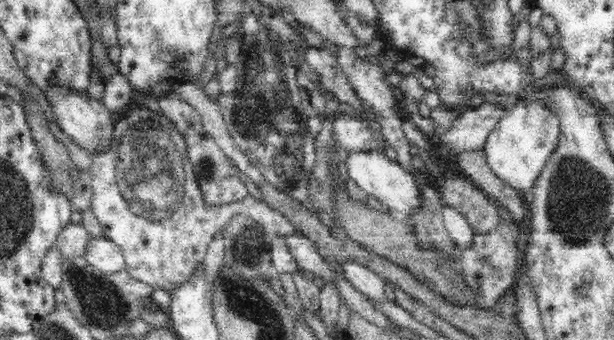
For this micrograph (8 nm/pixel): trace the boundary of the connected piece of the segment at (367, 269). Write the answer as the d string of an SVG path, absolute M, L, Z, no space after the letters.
M348 256L340 266L358 291L369 294L375 300L383 300L383 280L368 264L351 260Z

